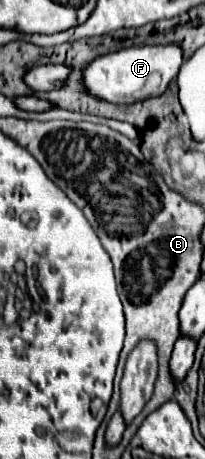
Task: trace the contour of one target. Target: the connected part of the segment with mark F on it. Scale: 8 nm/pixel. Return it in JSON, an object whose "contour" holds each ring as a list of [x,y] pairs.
{"contour":[[[136,46],[124,48],[118,52],[110,52],[104,56],[96,56],[82,70],[82,88],[84,94],[106,100],[110,104],[130,104],[146,98],[162,96],[168,88],[170,80],[176,78],[182,66],[182,50],[180,46]]]}

